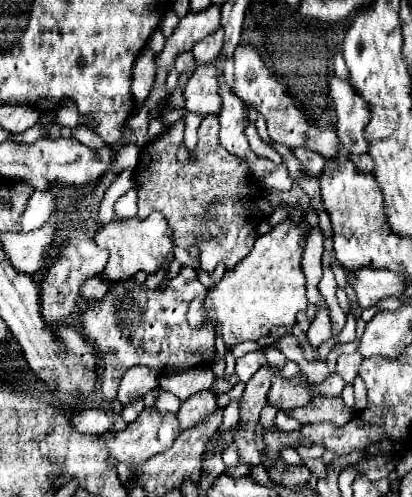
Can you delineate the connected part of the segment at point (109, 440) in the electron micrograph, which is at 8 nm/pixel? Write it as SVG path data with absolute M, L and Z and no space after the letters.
M144 408L144 412L138 416L136 422L128 424L122 432L114 432L114 434L104 432L102 438L108 446L108 462L112 466L116 466L118 462L124 462L124 464L146 462L154 454L168 450L168 446L172 446L172 442L178 438L178 434L180 434L180 426L178 426L178 418L174 414L160 416L156 412L156 408Z

